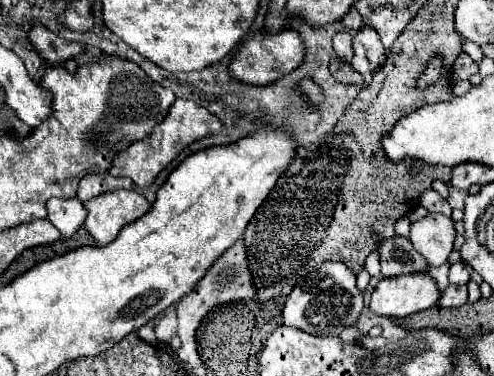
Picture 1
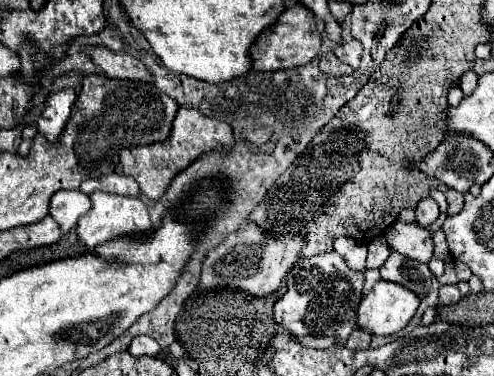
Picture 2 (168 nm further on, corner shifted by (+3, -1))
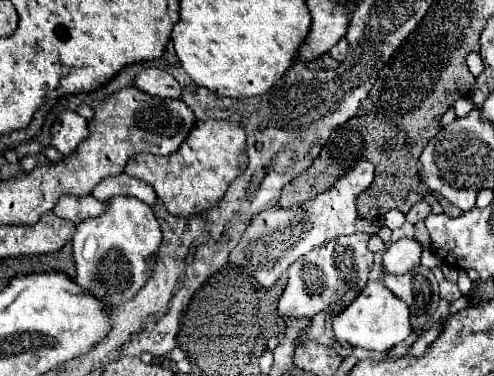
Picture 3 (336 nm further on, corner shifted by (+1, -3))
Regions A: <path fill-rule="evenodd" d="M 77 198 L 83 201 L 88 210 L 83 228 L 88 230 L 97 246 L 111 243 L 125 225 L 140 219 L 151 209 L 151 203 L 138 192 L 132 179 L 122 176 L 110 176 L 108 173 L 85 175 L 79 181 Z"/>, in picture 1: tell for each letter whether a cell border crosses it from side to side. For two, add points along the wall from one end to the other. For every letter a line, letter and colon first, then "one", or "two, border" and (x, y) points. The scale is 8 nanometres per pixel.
A: two, border (135, 188), (116, 188), (104, 191), (83, 202)

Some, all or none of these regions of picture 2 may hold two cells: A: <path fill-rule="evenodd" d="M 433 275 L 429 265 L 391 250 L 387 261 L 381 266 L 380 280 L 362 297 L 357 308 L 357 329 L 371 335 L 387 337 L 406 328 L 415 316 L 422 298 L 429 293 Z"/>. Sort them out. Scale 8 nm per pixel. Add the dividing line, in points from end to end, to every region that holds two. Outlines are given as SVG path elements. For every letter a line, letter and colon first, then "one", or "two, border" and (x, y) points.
A: two, border (380, 279), (400, 283), (421, 298)

